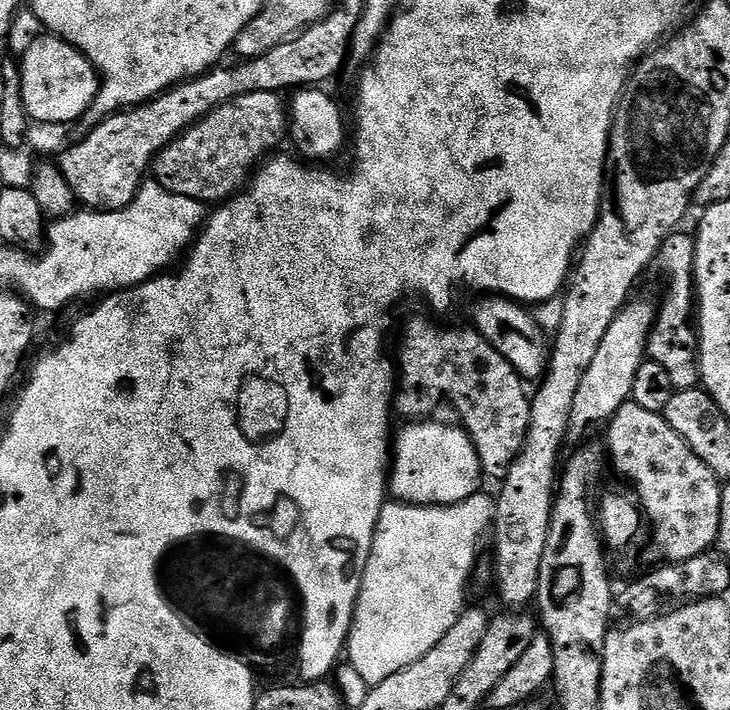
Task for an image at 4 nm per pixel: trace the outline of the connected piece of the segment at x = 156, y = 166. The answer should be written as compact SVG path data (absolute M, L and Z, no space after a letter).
M255 92L254 94L242 94L237 100L229 100L228 103L226 104L220 104L213 110L213 112L209 112L207 116L203 116L202 119L197 120L195 124L192 125L190 128L185 128L183 132L180 133L179 136L176 137L176 139L172 140L169 142L169 144L163 148L160 152L156 153L156 158L155 160L152 161L150 165L150 172L151 175L154 177L155 181L157 184L160 184L163 186L166 190L170 190L174 194L182 194L186 198L194 198L195 200L200 200L202 201L205 206L216 206L219 205L221 202L227 202L232 199L233 196L236 195L237 192L241 191L249 183L250 177L253 175L254 169L271 153L273 150L271 148L276 148L279 146L280 143L283 142L283 140L286 140L286 137L289 135L289 105L286 103L285 97L281 95L279 92Z

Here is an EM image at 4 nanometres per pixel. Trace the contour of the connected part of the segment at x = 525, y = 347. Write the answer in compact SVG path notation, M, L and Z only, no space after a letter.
M484 294L477 300L480 301L472 312L473 318L476 319L474 321L476 331L484 335L486 340L498 350L498 354L502 354L510 362L510 366L514 366L516 373L525 382L533 379L532 372L535 368L547 369L550 355L549 337L544 329L538 326L535 315L525 305L495 294Z

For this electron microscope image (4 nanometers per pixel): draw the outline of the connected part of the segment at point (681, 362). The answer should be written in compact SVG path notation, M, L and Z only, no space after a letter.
M684 230L666 238L660 248L658 264L668 275L668 297L659 305L652 331L648 333L647 359L658 362L670 374L677 392L690 390L701 383L698 359L698 333L694 323L694 273L696 271L696 242Z

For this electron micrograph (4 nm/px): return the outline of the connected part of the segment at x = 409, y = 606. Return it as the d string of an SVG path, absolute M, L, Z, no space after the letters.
M477 494L475 496L471 496L470 498L466 498L461 504L434 504L431 506L421 506L418 504L406 504L403 502L388 502L385 503L383 510L380 512L380 521L378 522L378 526L376 527L376 541L372 543L372 549L370 550L370 558L366 562L366 570L364 571L364 580L360 583L360 597L358 598L358 602L356 603L356 612L352 615L352 629L348 632L348 643L346 645L346 656L350 661L350 664L362 674L365 680L367 680L368 684L371 686L375 686L381 684L386 678L390 678L390 674L394 674L398 670L402 670L403 668L410 667L414 662L418 662L418 658L422 658L427 652L436 645L438 637L442 632L442 624L440 628L440 616L448 616L447 618L455 617L457 614L464 611L466 607L466 601L464 601L464 595L468 592L468 579L472 576L472 571L476 568L476 559L480 556L480 543L484 540L484 535L489 535L490 529L493 527L494 521L496 519L496 506L493 500L493 497L490 495L484 496L485 494Z

